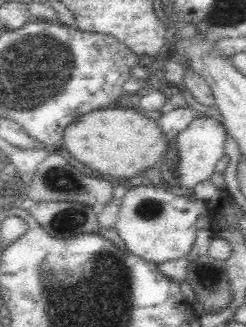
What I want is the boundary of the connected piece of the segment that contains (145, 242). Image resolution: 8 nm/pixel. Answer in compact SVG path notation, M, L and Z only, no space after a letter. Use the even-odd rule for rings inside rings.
M132 186L121 198L113 227L134 255L159 265L188 253L198 230L198 218L211 213L203 199L192 200L184 194L174 194L167 186Z

